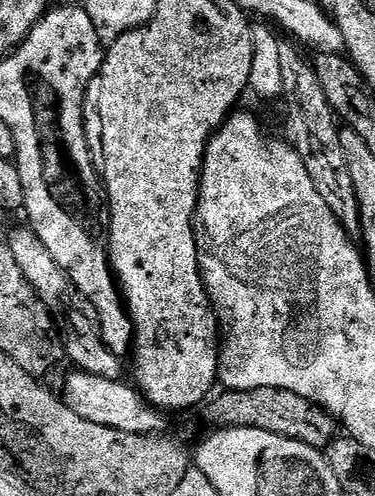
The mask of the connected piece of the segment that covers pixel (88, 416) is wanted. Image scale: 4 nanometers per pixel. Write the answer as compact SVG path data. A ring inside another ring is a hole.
M77 370L66 380L66 393L64 399L80 418L88 422L96 422L100 426L115 428L121 432L131 432L137 436L149 436L157 433L162 424L163 413L153 404L146 403L146 397L122 380L109 380L108 378L96 378L96 374L88 374ZM130 387L130 388L129 388Z

